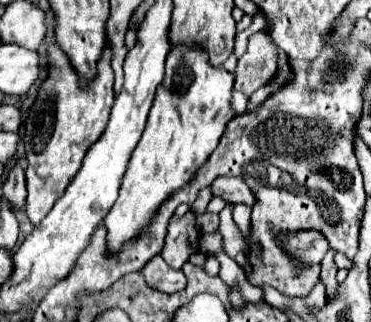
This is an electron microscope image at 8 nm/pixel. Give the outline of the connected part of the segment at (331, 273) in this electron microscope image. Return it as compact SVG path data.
M328 250L326 256L324 256L322 262L320 262L320 266L322 266L322 274L320 274L320 278L322 278L322 282L326 284L326 294L328 294L328 296L332 296L334 290L338 288L338 282L336 282L338 266L336 266L336 262L334 262L334 254L336 254L334 250Z

